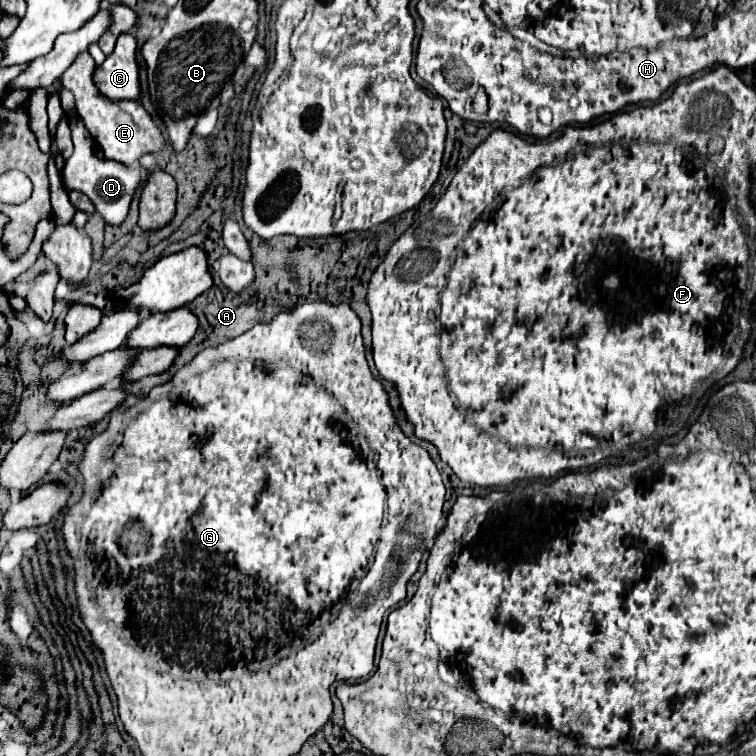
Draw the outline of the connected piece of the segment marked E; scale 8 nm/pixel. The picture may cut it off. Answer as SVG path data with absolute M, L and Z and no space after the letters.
M84 51L62 73L60 81L64 89L70 89L74 93L78 115L84 119L92 139L102 149L104 157L116 159L124 165L134 165L138 163L142 155L162 151L166 147L166 139L162 137L160 127L152 121L152 115L142 107L142 103L140 101L110 101L98 91L98 85L94 83L94 73L96 73L96 63L90 57L90 53Z

